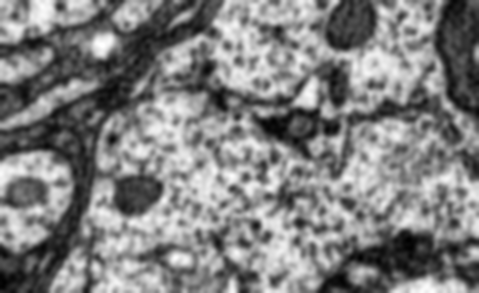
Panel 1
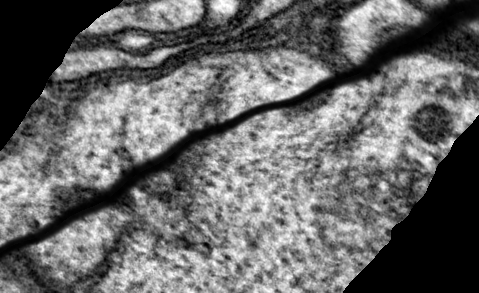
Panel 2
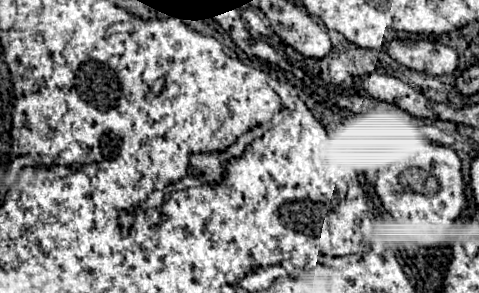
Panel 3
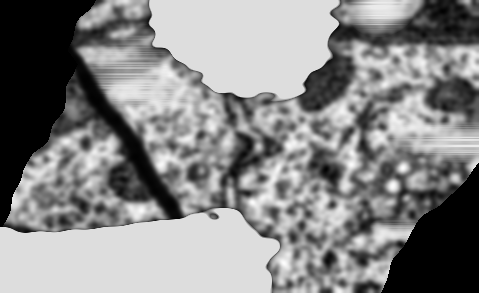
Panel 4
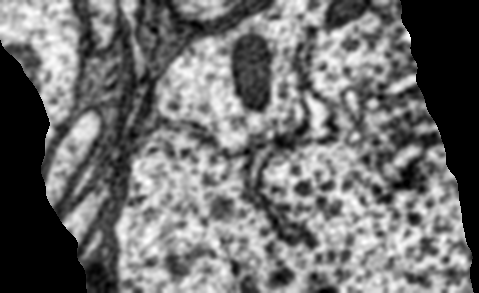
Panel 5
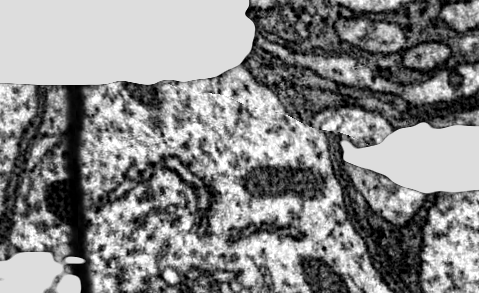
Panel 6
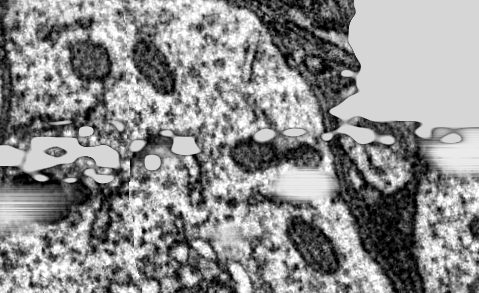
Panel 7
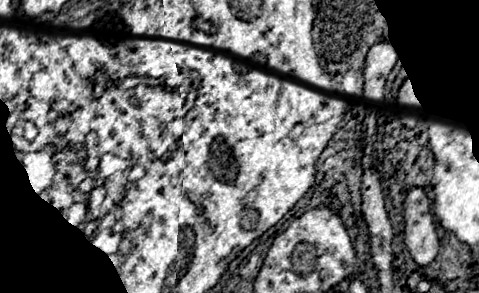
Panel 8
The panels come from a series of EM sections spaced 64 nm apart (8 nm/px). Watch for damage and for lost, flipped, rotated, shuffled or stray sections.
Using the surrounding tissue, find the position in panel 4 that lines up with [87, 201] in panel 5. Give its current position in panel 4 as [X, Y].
[113, 49]

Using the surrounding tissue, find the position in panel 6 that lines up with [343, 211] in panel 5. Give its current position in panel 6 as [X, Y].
[119, 240]

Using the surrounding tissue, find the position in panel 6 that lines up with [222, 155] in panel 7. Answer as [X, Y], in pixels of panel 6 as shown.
[227, 183]

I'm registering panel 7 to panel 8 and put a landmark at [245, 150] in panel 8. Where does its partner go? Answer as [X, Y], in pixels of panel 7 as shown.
[244, 129]

